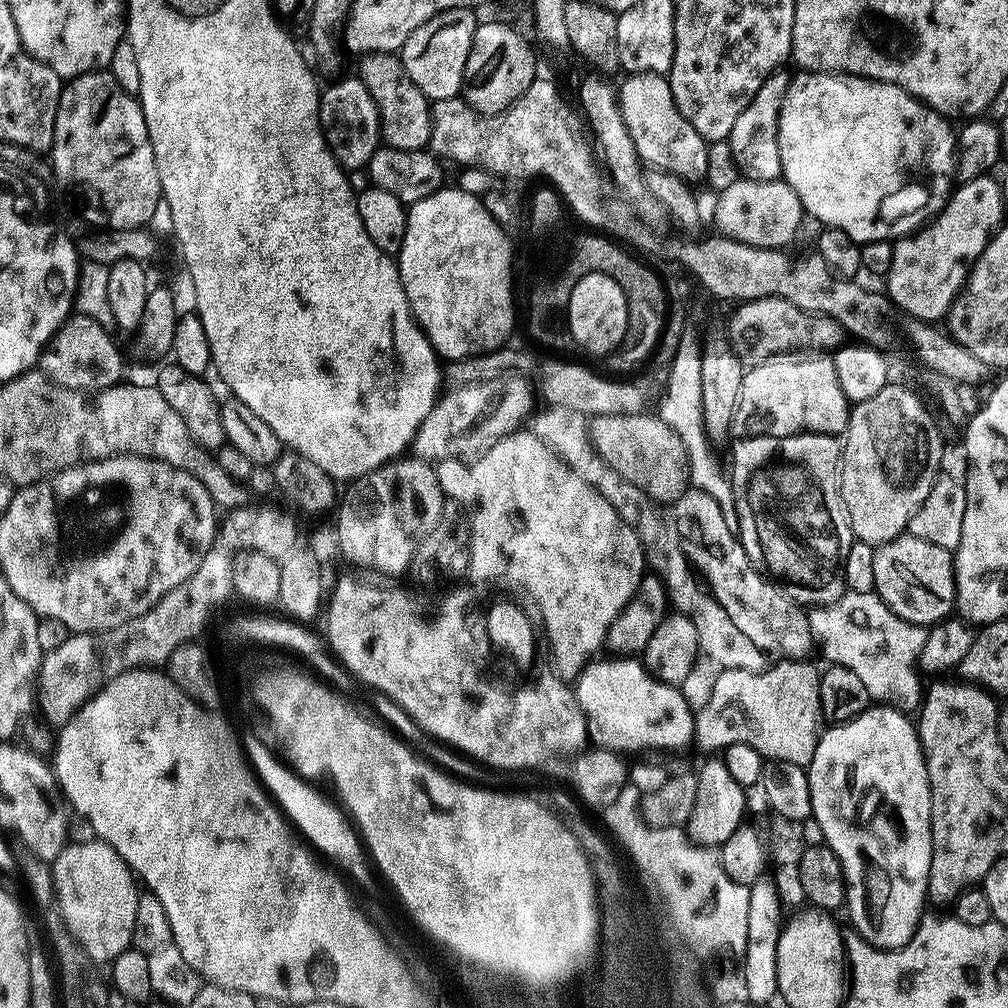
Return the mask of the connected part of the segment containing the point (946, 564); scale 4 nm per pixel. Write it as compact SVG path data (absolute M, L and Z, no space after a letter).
M907 534L896 536L876 548L874 591L899 619L923 626L939 624L953 615L956 606L956 566L953 553L942 546L934 546L934 542L925 542L922 538Z

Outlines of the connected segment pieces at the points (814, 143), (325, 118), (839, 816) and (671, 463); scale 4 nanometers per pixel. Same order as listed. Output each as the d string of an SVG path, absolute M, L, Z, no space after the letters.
M803 70L797 71L797 76L793 75L788 81L788 89L786 90L786 96L782 98L782 106L780 113L778 114L778 154L782 158L782 178L792 187L794 194L798 194L798 198L802 202L805 213L809 217L812 216L816 220L821 220L821 225L829 228L837 228L838 230L846 230L846 234L850 234L850 238L854 238L856 243L869 244L875 240L891 240L895 241L901 236L911 236L913 232L924 227L934 217L936 217L941 210L944 209L944 204L948 201L948 197L952 195L954 191L954 173L956 170L956 137L957 133L954 128L951 128L949 117L935 112L933 108L929 108L927 104L917 100L916 97L910 95L906 90L902 90L896 84L887 84L881 80L868 80L865 76L849 76L847 74L833 74L830 72L806 72Z
M352 74L337 84L325 87L320 94L320 128L324 132L324 141L337 164L345 170L367 169L370 158L381 147L380 115L370 98L370 92L360 80Z
M877 703L860 712L852 720L841 720L825 727L821 731L816 745L812 751L808 769L808 781L810 782L810 802L812 803L811 819L822 826L824 843L834 850L838 862L842 862L842 874L846 885L846 913L852 919L855 935L862 937L876 948L900 948L908 942L920 917L925 915L926 901L928 900L928 875L930 874L930 858L932 857L932 807L930 806L930 782L926 774L926 762L924 751L920 745L920 737L916 735L915 723L905 713L885 704Z
M641 410L634 414L602 414L601 416L591 417L588 425L588 436L592 439L594 450L602 458L602 462L606 462L606 466L610 466L610 470L618 470L618 474L622 474L622 478L626 478L626 482L630 482L630 486L638 486L638 490L643 496L648 497L653 502L667 502L669 500L676 500L689 487L688 484L688 468L690 472L690 461L688 458L688 451L684 446L684 440L681 439L674 430L670 430L670 426L666 426L666 422L660 420L659 415L652 414L647 416L647 411Z

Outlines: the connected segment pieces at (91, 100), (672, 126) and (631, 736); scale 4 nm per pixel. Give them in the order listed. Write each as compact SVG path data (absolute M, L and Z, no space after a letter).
M97 70L71 77L61 87L50 163L55 183L61 184L65 194L84 211L82 220L85 224L114 230L143 228L150 214L154 214L162 203L154 146L150 146L140 101L133 93L122 90L107 71Z
M634 72L623 78L625 80L618 84L620 114L626 130L630 132L630 138L634 138L634 146L641 161L649 169L668 172L679 180L703 181L709 141L703 140L698 130L694 130L694 126L690 126L690 122L682 118L668 85L667 75L658 72Z
M600 658L593 659L574 681L576 702L584 712L589 737L597 745L607 748L609 752L629 754L628 752L640 752L643 748L665 748L672 752L675 748L684 748L693 743L692 731L696 725L694 708L688 705L688 700L680 693L679 687L657 680L639 659L598 659Z

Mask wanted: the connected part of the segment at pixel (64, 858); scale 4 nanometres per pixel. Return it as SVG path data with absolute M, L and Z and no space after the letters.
M101 840L90 843L69 843L52 862L50 878L54 881L56 903L65 922L83 951L96 964L110 964L114 957L131 947L137 898L140 890L128 864L113 848Z

